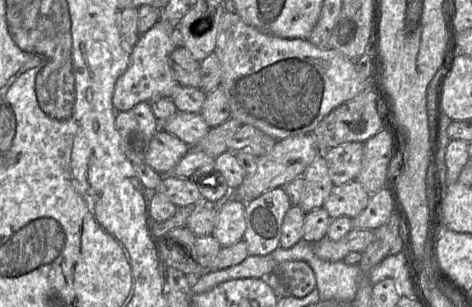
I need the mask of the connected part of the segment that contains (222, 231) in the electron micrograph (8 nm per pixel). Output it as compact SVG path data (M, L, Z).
M226 198L220 204L213 205L217 205L217 217L212 236L222 246L242 240L246 229L246 203L237 198Z

